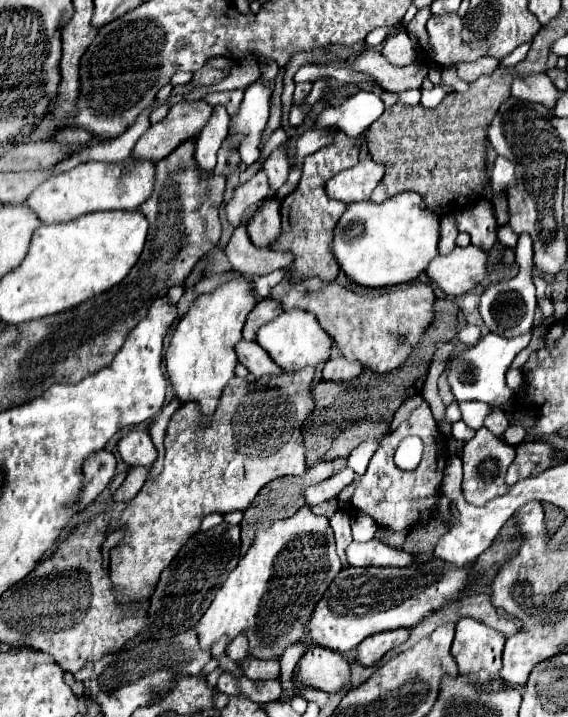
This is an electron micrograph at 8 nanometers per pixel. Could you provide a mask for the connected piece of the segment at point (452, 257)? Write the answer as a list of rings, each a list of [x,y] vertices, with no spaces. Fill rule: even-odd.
[[[455,246],[449,254],[437,254],[425,274],[447,296],[459,296],[473,290],[487,272],[487,252],[477,246]]]

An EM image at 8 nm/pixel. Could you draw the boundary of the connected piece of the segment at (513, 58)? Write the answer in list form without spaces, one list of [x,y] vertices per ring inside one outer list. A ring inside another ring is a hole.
[[[521,44],[515,52],[511,52],[505,60],[501,60],[501,66],[515,66],[519,64],[525,56],[527,56],[527,50],[529,50],[529,44]]]

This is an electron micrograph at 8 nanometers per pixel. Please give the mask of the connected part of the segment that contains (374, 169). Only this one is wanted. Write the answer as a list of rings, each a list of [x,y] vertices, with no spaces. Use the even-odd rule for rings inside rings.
[[[371,158],[355,164],[349,170],[343,170],[335,174],[331,180],[325,184],[325,192],[333,200],[341,200],[345,204],[351,202],[361,202],[367,200],[373,188],[379,184],[383,178],[383,166],[373,162]]]

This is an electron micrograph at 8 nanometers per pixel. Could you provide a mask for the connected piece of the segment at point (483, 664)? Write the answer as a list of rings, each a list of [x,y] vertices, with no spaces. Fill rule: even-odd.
[[[465,616],[457,622],[457,632],[455,632],[455,640],[451,646],[451,654],[457,660],[461,674],[473,674],[473,680],[477,684],[483,684],[485,690],[499,690],[505,686],[505,682],[499,676],[503,646],[505,646],[505,636],[501,632],[489,628],[487,624],[475,618]]]

